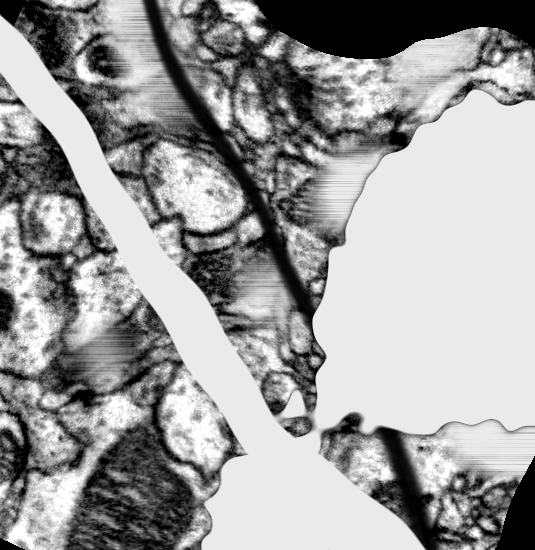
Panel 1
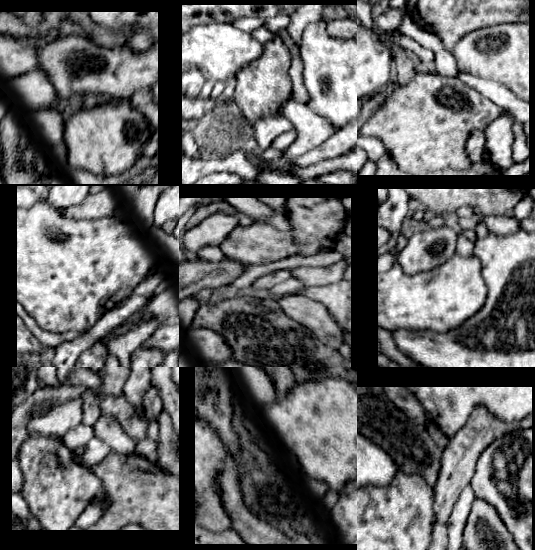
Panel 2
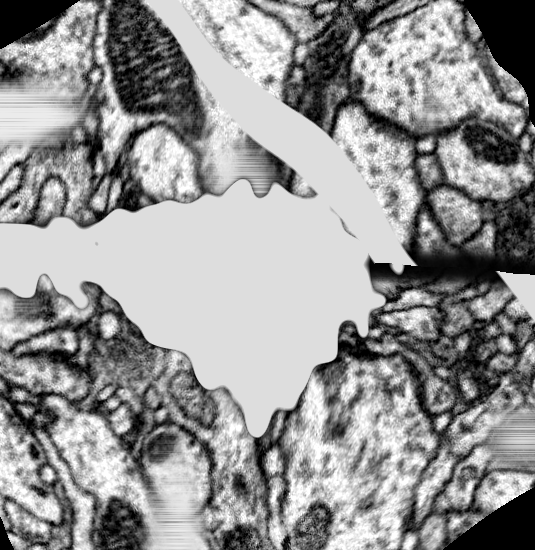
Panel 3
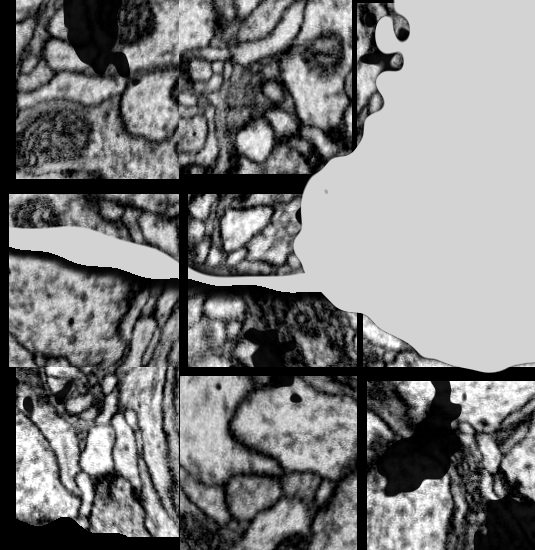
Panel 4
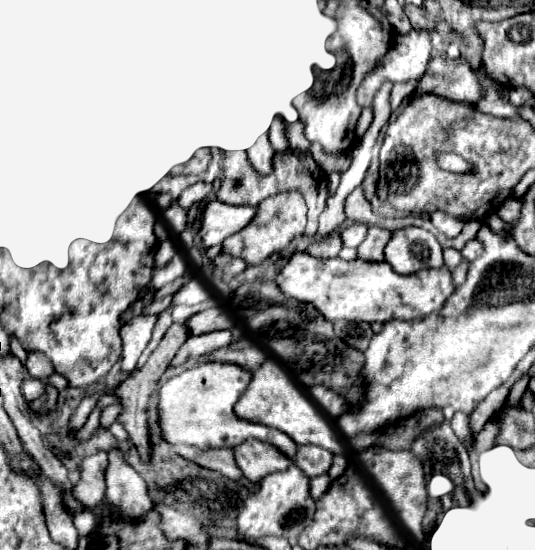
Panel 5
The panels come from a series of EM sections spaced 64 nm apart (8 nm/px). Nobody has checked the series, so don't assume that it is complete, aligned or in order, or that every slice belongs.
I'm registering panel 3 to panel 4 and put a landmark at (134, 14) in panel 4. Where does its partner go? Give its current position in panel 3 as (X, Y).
(116, 541)

